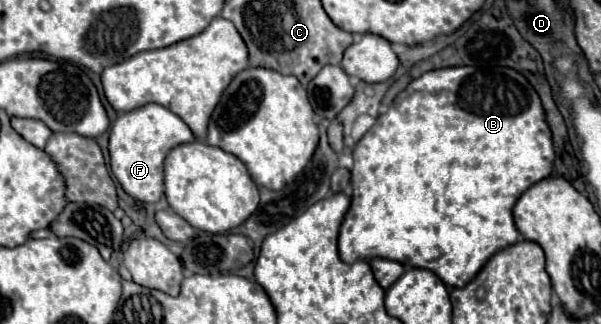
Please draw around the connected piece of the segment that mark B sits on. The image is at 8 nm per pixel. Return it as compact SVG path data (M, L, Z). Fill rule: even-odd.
M453 66L431 70L419 78L415 78L403 92L397 94L393 104L385 114L377 118L373 128L357 142L353 150L353 200L351 208L341 224L339 234L339 256L343 262L351 264L355 260L371 260L371 258L387 258L401 262L407 268L427 268L435 272L447 286L465 286L475 278L475 274L485 266L485 262L499 250L519 242L519 230L513 224L513 206L519 196L533 184L549 178L553 174L553 136L551 128L545 120L545 110L541 104L539 94L527 82L527 78L513 70L513 68L497 68L497 70L483 70L475 66Z

